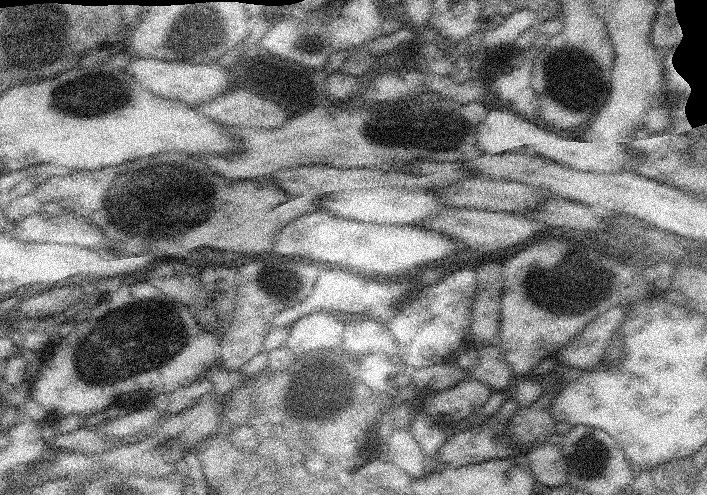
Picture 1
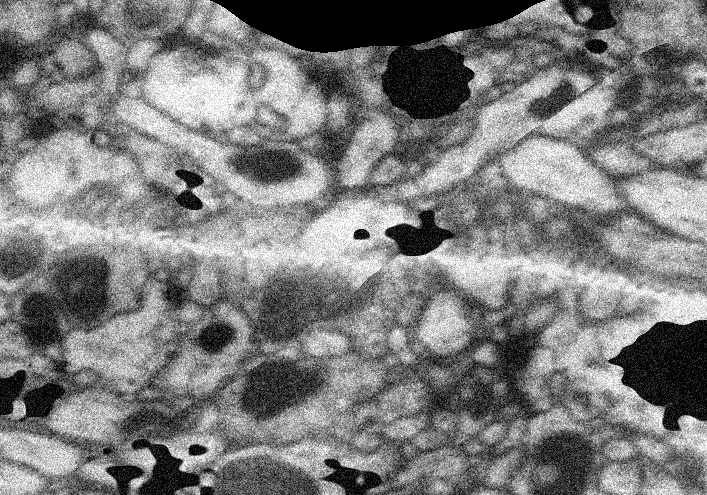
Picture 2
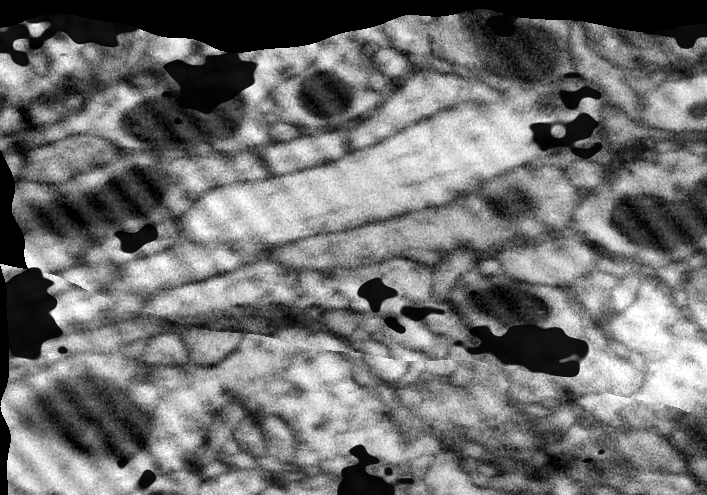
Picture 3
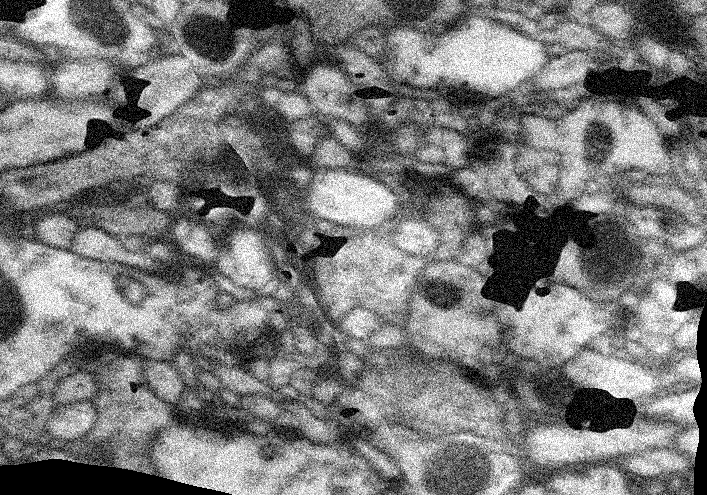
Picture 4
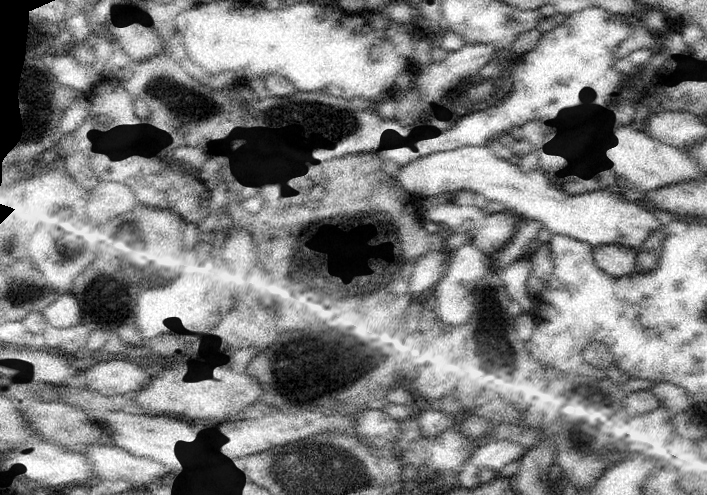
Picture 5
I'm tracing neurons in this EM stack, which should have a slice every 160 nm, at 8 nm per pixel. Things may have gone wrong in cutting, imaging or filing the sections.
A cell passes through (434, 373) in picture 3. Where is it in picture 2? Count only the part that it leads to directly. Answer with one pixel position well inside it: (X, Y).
(318, 343)

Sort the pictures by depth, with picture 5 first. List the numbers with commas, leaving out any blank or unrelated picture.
5, 2, 4, 3, 1

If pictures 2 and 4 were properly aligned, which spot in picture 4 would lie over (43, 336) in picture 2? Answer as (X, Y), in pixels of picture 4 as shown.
(637, 302)

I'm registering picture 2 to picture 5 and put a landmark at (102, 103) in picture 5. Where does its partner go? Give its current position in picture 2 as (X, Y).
(59, 135)

